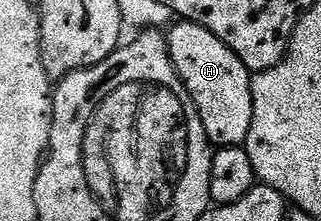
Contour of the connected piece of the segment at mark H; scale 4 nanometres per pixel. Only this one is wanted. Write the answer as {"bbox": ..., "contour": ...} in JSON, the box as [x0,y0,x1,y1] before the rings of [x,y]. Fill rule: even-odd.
{"bbox":[166,21,253,147],"contour":[[[176,21],[166,39],[171,63],[201,116],[205,136],[212,147],[243,146],[249,136],[249,124],[253,124],[252,71],[247,70],[239,57],[224,42],[217,40],[213,32],[196,22]]]}

